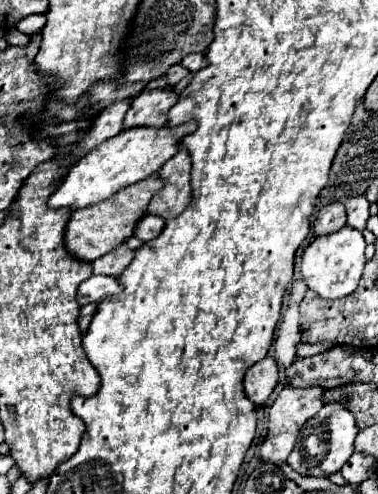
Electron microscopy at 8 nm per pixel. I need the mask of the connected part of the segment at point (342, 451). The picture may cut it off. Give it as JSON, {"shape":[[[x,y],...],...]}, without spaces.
{"shape":[[[326,403],[322,411],[308,421],[306,427],[308,429],[302,429],[288,457],[288,465],[300,475],[312,475],[312,477],[330,477],[332,473],[338,473],[354,453],[354,439],[358,435],[354,415],[342,403]]]}

